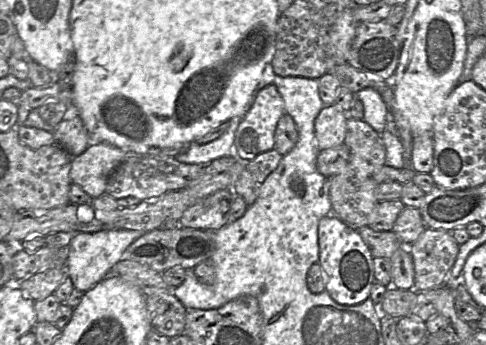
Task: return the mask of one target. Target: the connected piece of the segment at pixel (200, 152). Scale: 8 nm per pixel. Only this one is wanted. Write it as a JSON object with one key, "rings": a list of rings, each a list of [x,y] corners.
{"rings":[[[240,118],[233,120],[230,127],[215,140],[204,144],[195,144],[175,158],[186,164],[209,164],[216,159],[231,155],[235,132],[239,123]]]}

